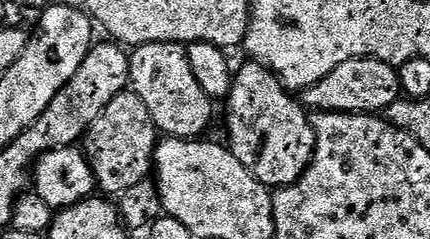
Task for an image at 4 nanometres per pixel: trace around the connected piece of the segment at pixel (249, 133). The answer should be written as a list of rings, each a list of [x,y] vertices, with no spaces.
[[[265,63],[246,64],[235,71],[232,90],[225,101],[226,124],[230,127],[228,147],[234,157],[254,175],[259,184],[271,190],[295,184],[306,173],[306,168],[314,160],[314,126],[307,109],[297,99],[294,100],[285,84],[266,67]]]

